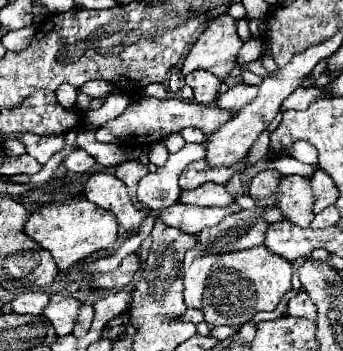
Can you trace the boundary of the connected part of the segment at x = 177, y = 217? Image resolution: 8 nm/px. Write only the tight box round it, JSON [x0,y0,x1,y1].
[160,203,240,235]

